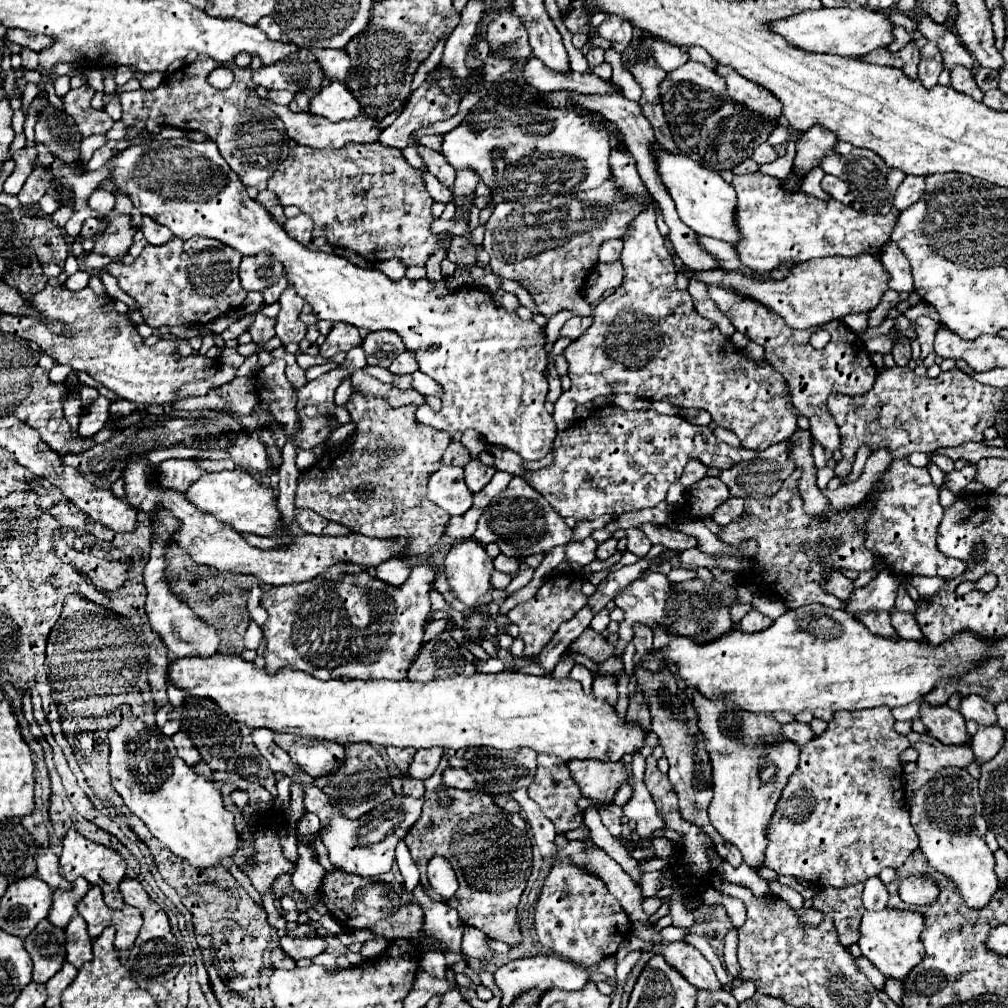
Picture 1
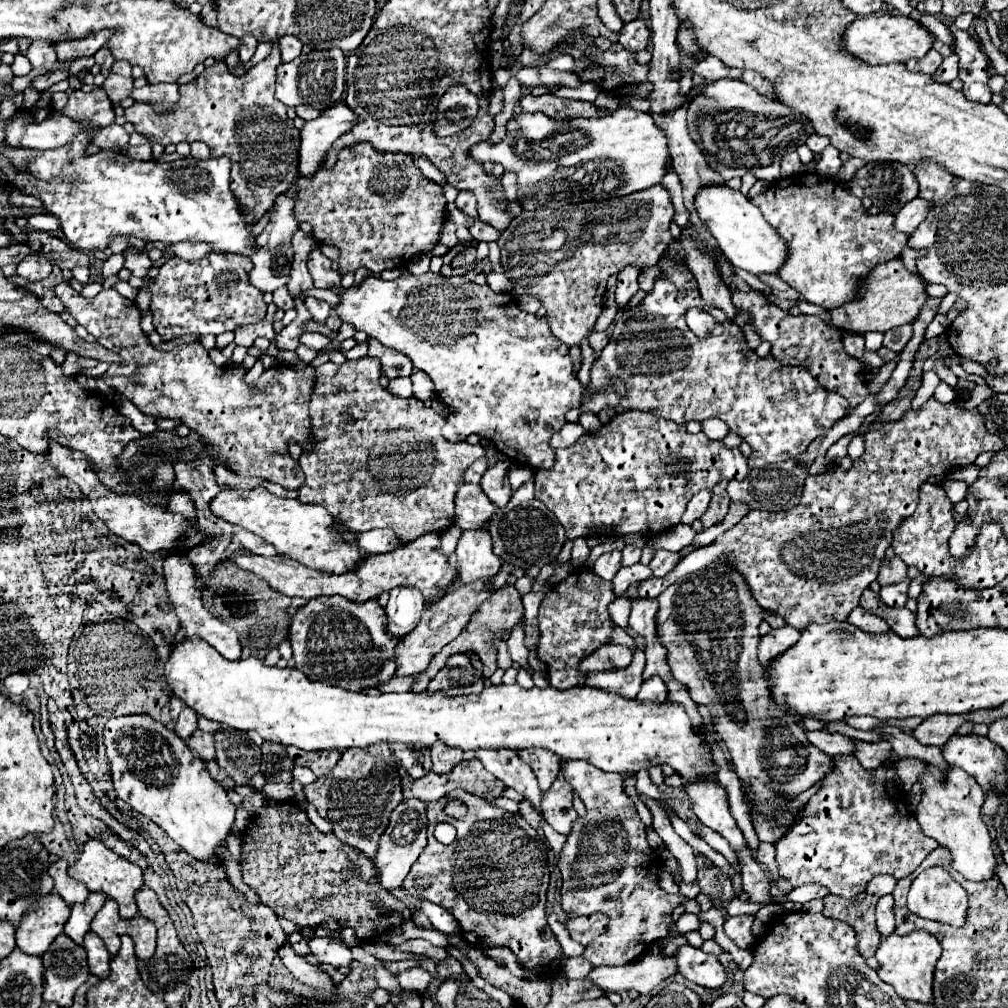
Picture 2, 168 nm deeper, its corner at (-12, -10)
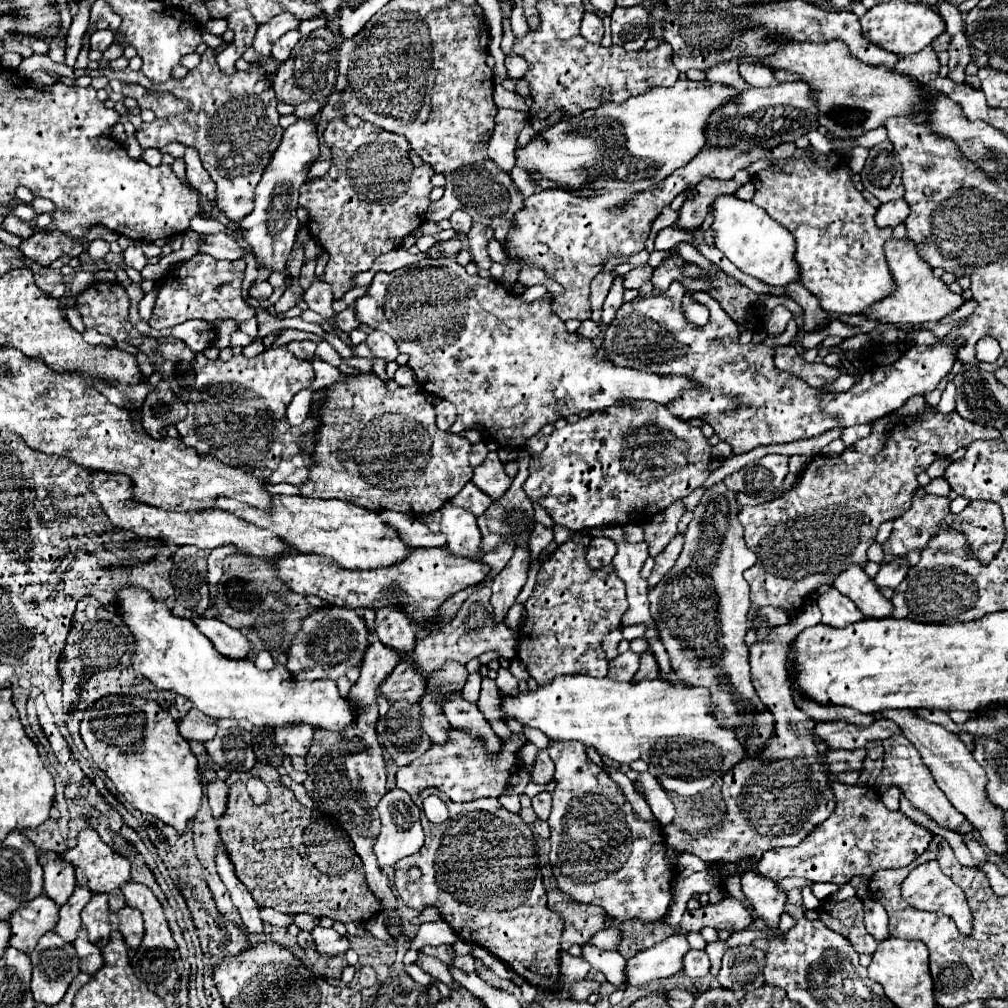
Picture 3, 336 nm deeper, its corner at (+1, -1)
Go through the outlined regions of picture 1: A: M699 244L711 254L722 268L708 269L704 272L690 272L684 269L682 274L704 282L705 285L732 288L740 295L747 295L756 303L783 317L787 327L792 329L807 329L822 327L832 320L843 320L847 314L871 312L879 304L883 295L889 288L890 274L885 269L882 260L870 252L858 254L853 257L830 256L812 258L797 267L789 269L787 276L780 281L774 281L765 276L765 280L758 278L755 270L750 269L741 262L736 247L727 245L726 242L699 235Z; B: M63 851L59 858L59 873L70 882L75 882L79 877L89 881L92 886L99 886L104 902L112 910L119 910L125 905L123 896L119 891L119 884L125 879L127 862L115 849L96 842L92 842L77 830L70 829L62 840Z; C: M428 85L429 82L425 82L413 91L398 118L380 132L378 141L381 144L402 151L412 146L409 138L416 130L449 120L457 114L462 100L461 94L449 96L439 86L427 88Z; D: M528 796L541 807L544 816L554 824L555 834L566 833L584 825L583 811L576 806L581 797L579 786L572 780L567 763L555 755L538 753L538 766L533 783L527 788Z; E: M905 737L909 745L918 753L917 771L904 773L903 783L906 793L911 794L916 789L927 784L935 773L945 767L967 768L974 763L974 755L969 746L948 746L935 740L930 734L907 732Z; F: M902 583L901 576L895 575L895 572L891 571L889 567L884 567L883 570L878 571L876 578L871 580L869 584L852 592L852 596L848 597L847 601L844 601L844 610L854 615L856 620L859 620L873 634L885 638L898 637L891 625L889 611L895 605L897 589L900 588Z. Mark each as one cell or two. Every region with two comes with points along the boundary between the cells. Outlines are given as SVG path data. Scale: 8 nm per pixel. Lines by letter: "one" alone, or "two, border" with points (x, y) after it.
A: two, border (722, 268), (740, 270), (748, 276), (757, 278)
B: one
C: one
D: one
E: one
F: two, border (888, 611), (862, 611), (855, 616)

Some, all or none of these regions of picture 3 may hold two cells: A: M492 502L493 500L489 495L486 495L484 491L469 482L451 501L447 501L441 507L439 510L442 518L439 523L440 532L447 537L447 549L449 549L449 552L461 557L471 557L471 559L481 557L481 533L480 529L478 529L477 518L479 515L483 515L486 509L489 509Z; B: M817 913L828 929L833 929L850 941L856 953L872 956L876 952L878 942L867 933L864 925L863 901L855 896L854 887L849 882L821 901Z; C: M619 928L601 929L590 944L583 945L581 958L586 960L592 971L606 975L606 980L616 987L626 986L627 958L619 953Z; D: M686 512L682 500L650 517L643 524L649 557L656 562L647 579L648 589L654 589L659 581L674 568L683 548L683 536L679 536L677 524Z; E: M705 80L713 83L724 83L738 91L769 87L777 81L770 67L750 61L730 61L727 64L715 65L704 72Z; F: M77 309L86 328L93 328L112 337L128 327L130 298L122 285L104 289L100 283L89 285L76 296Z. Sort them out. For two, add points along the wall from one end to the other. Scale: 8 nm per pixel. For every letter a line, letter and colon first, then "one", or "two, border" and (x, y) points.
A: two, border (450, 501), (469, 510), (477, 517)
B: two, border (854, 896), (841, 901), (828, 900)
C: two, border (590, 944), (597, 947), (617, 949)
D: two, border (678, 534), (665, 546), (654, 558)
E: two, border (739, 62), (738, 72), (751, 86)
F: one

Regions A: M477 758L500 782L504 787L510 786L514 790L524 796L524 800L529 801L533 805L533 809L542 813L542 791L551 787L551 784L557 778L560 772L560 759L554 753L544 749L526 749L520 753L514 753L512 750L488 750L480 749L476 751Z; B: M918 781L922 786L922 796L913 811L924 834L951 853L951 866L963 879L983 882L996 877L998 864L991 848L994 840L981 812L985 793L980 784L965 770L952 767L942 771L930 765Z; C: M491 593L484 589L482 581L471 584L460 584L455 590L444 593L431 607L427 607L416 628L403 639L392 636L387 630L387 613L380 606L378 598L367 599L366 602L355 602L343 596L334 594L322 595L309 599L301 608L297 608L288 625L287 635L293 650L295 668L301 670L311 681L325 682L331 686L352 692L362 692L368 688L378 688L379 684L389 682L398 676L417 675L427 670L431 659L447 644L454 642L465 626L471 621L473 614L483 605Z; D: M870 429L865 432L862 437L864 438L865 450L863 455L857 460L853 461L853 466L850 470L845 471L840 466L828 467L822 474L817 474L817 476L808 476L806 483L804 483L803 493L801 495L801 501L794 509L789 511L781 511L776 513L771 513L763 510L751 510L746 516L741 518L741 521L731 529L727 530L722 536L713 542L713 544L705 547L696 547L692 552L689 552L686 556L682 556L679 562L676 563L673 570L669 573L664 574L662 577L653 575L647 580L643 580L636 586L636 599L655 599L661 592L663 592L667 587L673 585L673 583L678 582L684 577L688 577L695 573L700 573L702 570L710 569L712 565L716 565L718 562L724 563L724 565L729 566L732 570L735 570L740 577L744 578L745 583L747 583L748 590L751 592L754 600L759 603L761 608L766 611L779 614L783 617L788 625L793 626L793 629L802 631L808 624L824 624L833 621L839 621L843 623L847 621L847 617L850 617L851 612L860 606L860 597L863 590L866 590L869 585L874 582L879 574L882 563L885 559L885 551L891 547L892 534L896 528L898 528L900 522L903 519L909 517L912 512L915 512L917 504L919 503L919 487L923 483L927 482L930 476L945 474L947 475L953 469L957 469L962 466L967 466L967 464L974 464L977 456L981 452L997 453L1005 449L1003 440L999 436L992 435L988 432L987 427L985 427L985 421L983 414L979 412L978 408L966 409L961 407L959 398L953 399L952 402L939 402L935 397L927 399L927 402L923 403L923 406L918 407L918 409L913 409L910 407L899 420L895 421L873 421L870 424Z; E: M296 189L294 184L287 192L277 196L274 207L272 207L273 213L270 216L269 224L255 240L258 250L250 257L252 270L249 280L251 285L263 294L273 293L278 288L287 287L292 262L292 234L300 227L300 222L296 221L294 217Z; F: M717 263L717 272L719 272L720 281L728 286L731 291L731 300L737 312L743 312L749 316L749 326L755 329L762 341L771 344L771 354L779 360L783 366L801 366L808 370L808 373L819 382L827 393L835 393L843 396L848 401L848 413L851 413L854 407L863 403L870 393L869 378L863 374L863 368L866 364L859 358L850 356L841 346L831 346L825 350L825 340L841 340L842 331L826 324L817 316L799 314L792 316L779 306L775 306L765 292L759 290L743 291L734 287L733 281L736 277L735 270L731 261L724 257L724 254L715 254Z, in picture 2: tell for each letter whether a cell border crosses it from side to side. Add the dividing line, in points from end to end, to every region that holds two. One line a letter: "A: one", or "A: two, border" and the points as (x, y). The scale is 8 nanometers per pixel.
A: two, border (519, 754), (519, 757), (529, 766), (536, 778), (538, 787), (542, 790)
B: one
C: two, border (400, 639), (394, 648), (397, 675)
D: one
E: one
F: one

